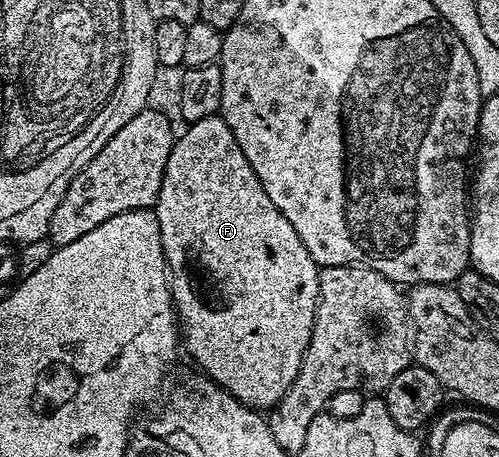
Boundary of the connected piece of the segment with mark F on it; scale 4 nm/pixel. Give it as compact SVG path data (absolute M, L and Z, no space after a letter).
M222 116L206 117L200 121L192 121L185 132L176 136L175 146L171 148L169 163L165 163L165 179L161 183L159 198L155 200L153 212L157 215L157 223L161 227L161 247L165 251L167 271L171 283L171 302L175 304L175 316L181 345L187 353L200 365L202 372L229 396L237 398L242 405L248 405L256 411L270 410L293 387L293 379L301 371L301 359L309 347L311 328L315 322L315 308L319 302L320 266L315 264L313 255L305 251L305 243L301 243L301 235L293 231L293 223L273 207L273 199L265 195L265 187L261 187L261 179L249 167L249 159L245 159L245 151L237 147L233 139L233 131Z

